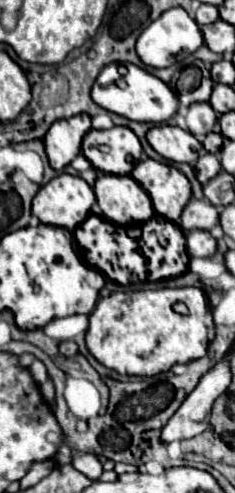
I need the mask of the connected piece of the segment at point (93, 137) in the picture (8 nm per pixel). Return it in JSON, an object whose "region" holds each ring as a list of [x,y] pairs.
{"region":[[[112,127],[108,131],[90,129],[82,139],[82,155],[94,169],[112,175],[130,175],[140,153],[142,145],[128,127]]]}

